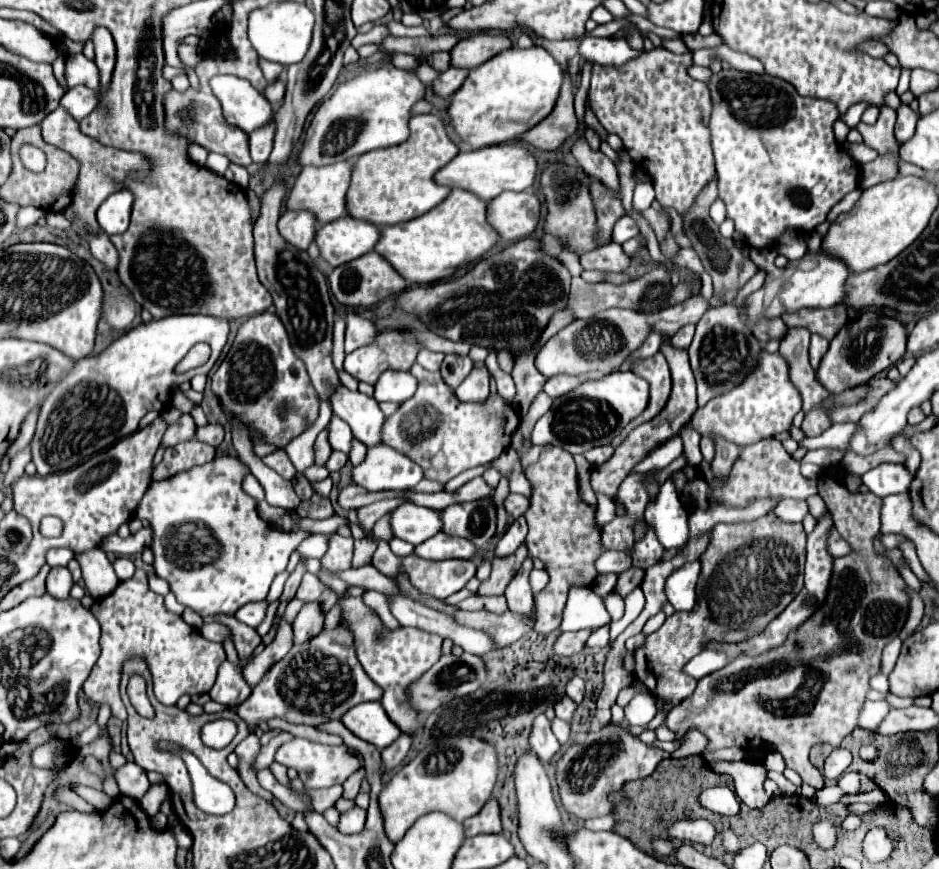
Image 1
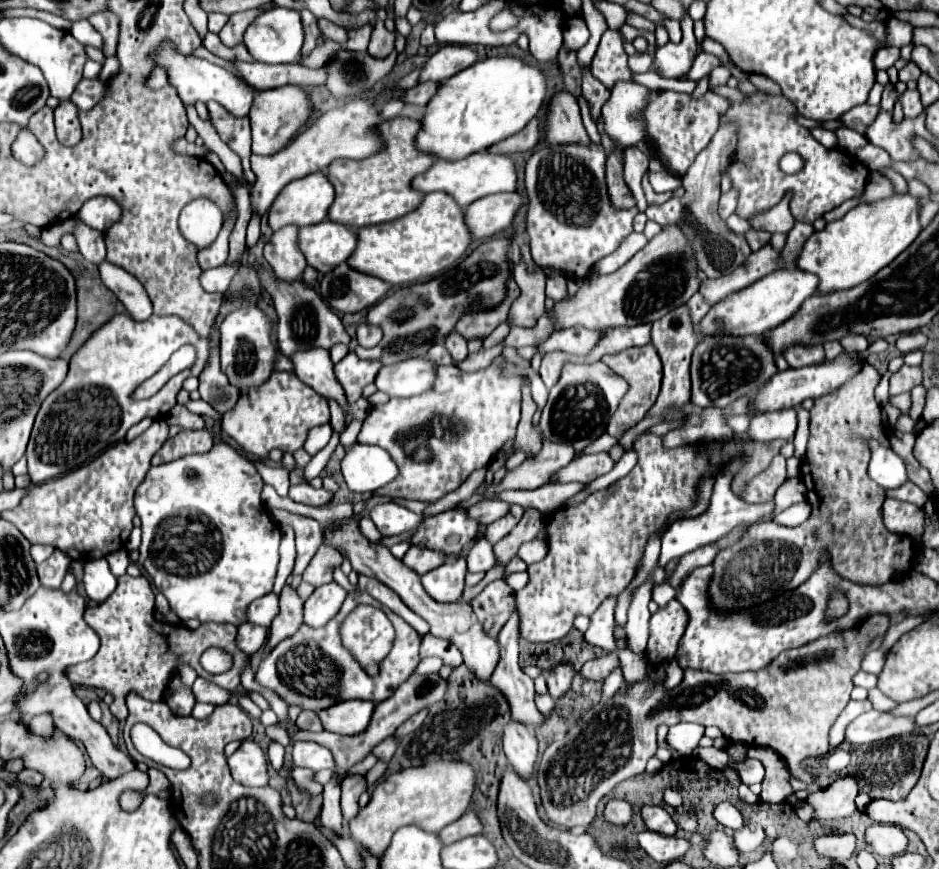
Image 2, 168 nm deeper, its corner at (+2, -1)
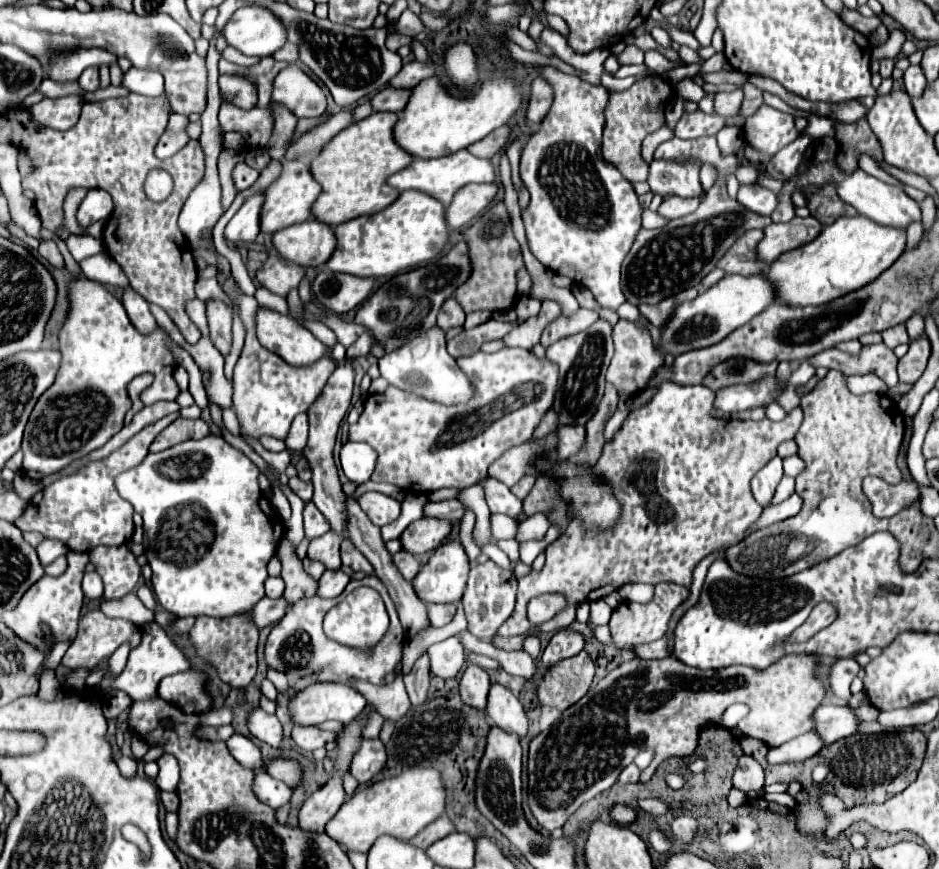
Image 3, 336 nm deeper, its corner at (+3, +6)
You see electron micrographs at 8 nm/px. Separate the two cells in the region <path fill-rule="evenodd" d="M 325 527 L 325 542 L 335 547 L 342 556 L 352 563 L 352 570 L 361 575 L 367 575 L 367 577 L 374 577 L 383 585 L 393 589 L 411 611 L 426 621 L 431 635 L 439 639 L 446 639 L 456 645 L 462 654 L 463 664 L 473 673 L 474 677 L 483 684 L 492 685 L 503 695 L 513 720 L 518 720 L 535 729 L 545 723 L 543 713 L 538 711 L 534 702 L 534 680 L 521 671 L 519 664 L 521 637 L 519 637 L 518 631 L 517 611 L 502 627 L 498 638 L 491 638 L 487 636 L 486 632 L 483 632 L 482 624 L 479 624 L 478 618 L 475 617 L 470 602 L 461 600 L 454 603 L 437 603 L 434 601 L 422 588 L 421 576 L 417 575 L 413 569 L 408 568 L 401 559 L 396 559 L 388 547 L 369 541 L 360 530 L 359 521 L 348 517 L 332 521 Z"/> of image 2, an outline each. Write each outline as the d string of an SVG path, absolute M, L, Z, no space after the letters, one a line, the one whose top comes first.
M348 517L332 521L325 527L325 542L335 547L342 556L352 563L352 570L361 575L367 575L367 577L374 577L383 585L393 589L411 611L426 621L431 635L439 639L446 639L456 645L462 654L463 664L478 681L483 684L490 681L492 672L500 659L497 639L491 638L487 636L486 632L483 632L482 624L479 624L478 618L475 617L470 602L461 600L454 603L437 603L434 601L422 588L421 576L417 575L413 569L408 568L401 559L396 559L388 547L369 541L360 530L359 521L356 519Z
M515 611L497 638L497 645L500 651L500 659L496 665L494 671L492 672L489 685L492 685L494 689L500 692L510 708L510 715L513 720L518 720L530 728L538 728L545 723L545 717L543 713L538 711L536 708L535 698L535 686L534 680L528 677L525 673L521 671L521 665L519 664L519 652L521 642L521 637L519 637L518 631L518 613Z

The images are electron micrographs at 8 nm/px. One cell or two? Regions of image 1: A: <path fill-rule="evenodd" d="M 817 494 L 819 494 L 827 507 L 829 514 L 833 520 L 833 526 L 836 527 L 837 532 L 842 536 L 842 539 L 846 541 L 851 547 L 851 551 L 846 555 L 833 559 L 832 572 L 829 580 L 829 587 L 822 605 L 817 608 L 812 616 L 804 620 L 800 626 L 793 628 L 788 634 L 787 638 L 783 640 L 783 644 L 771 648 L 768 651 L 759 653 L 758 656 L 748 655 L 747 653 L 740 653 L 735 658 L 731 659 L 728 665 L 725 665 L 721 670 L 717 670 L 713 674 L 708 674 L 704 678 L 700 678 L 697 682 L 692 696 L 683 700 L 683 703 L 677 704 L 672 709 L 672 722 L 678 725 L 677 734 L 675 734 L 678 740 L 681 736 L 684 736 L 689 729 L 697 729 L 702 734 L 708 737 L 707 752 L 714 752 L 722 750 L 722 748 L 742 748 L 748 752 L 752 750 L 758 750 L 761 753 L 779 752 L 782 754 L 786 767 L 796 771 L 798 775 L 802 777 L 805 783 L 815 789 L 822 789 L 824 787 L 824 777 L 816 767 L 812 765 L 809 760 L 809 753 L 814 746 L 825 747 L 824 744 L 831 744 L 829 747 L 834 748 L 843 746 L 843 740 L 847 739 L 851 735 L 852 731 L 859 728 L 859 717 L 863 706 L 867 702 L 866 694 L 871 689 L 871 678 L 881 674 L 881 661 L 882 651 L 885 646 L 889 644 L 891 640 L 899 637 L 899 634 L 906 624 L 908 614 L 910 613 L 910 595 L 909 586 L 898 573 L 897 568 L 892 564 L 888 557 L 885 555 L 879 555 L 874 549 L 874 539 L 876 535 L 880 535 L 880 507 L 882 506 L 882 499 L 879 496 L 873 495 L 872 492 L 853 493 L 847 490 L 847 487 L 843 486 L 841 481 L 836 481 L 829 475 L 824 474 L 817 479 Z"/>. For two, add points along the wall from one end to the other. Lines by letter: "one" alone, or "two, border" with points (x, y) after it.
A: one

